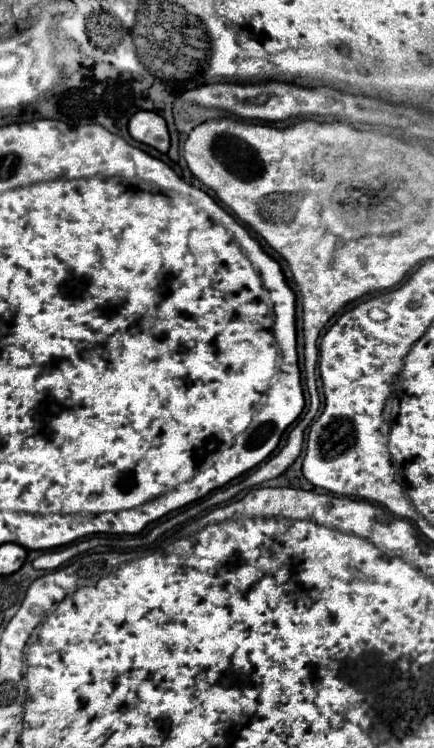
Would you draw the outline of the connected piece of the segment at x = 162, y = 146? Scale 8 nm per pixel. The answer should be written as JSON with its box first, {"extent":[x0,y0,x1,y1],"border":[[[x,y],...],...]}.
{"extent":[128,112,170,154],"border":[[[136,112],[128,124],[130,136],[142,144],[156,148],[158,152],[166,154],[170,148],[170,134],[166,120],[156,112]]]}

